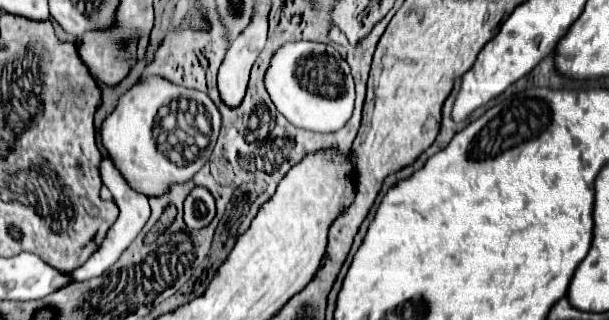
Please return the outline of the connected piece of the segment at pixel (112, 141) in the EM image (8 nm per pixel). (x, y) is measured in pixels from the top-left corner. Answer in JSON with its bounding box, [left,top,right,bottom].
[99,76,221,198]

